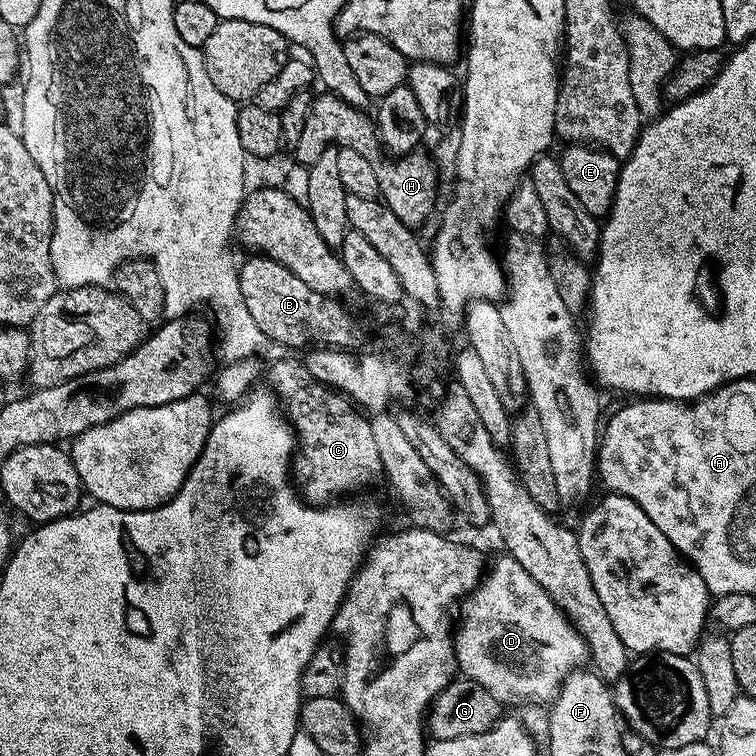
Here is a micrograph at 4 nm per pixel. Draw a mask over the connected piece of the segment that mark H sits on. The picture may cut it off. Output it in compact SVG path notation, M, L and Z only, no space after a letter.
M331 94L323 95L317 95L313 99L310 114L306 114L306 126L294 146L295 163L309 165L318 162L322 150L333 146L358 150L358 154L362 154L362 158L366 158L366 162L370 162L378 174L379 199L382 203L394 210L396 217L402 218L407 228L419 229L419 224L426 223L436 208L438 165L435 159L429 153L427 156L423 150L415 150L399 158L386 158L380 147L380 137L376 135L373 117L367 111L342 102L342 98Z

